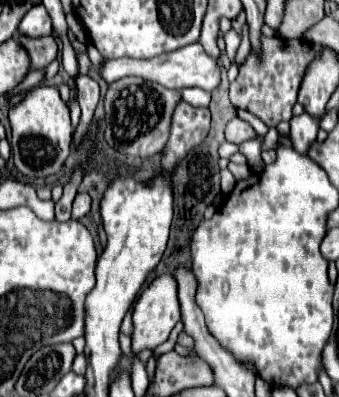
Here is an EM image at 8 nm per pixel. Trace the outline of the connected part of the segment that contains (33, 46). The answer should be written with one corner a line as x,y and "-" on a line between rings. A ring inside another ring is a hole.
18,34
18,42
28,50
32,68
46,68
58,56
54,38
30,38
26,34

